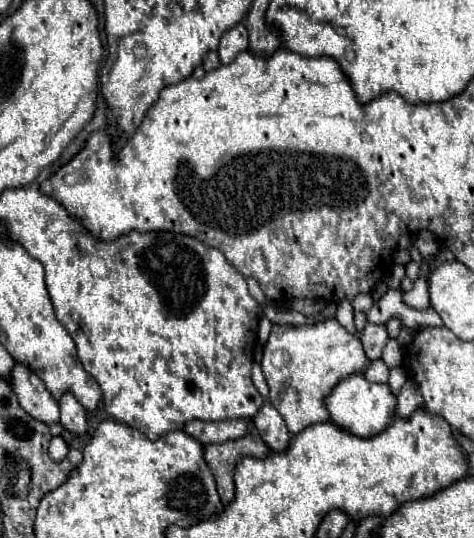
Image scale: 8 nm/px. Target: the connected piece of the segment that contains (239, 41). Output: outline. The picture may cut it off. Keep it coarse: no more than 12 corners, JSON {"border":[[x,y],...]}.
{"border":[[243,23],[229,29],[219,43],[219,59],[231,63],[247,51]]}

